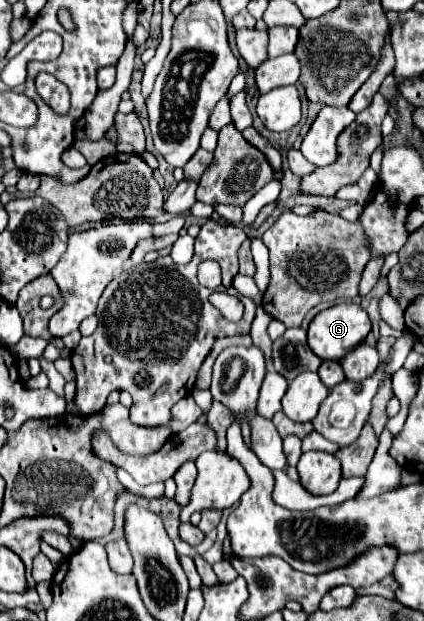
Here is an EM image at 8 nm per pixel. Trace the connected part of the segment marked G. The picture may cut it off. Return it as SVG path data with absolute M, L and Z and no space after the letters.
M339 303L333 305L325 311L321 311L309 325L307 331L307 343L311 347L311 351L321 357L321 359L343 359L351 349L355 349L357 345L361 345L365 341L365 337L371 331L371 321L367 317L367 311L361 305L353 305L353 303Z

